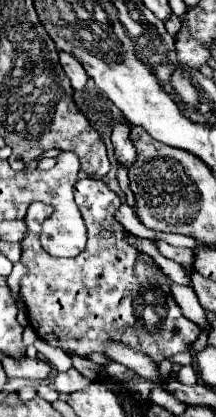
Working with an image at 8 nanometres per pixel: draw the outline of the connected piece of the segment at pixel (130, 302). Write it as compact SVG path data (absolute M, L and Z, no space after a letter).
M82 178L74 186L76 206L88 228L88 244L84 252L74 258L54 258L40 246L40 230L44 220L52 214L52 206L34 202L26 212L28 234L22 240L22 262L28 266L28 274L20 282L20 296L26 304L26 314L30 326L36 334L46 340L50 346L64 350L66 354L88 356L90 352L102 352L104 340L122 340L140 352L148 354L154 362L162 362L178 352L184 352L188 344L192 344L200 328L188 320L180 306L176 304L170 292L170 278L162 272L162 268L144 252L128 242L128 232L114 218L115 211L122 204L121 200L111 191L100 178Z

